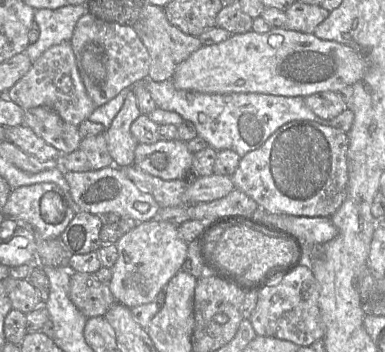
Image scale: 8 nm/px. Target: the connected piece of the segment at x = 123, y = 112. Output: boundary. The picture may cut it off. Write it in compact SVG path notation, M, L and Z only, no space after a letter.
M129 91L120 111L110 127L105 130L108 150L117 167L134 164L135 148L138 141L131 133L131 125L140 114L137 98L133 91Z

